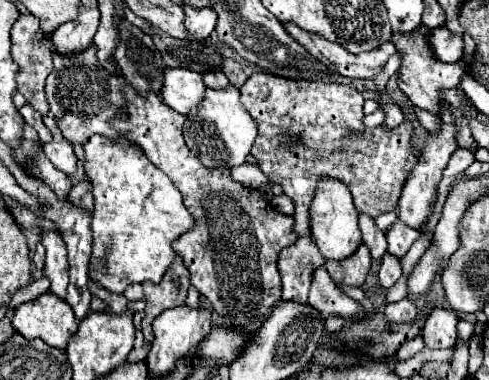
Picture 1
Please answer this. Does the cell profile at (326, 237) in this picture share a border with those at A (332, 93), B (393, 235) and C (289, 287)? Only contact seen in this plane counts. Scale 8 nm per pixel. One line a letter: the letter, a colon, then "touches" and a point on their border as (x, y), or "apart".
A: touches (314, 195)
B: apart
C: touches (317, 247)

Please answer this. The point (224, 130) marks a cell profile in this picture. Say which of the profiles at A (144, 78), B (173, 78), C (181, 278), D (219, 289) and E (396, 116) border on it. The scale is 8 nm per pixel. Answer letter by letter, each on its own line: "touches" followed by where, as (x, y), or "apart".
A: apart
B: touches (198, 103)
C: apart
D: touches (194, 153)
E: apart

